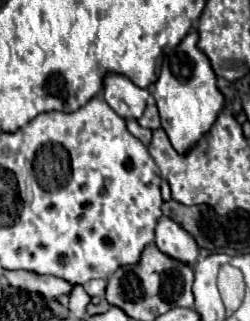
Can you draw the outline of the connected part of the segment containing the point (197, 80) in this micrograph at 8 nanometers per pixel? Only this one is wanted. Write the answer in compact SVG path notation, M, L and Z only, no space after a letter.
M190 32L166 58L162 64L162 72L158 82L154 84L152 90L160 118L162 118L162 128L168 134L174 150L178 154L188 154L198 140L210 132L212 124L224 112L226 108L226 98L218 90L216 84L216 74L206 58L206 54L198 48L198 34Z

